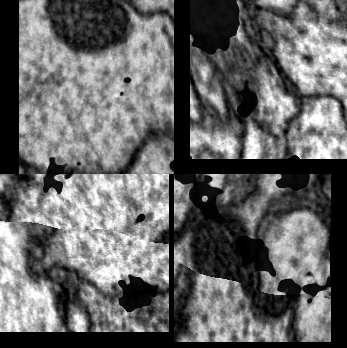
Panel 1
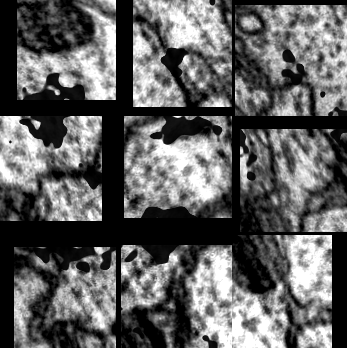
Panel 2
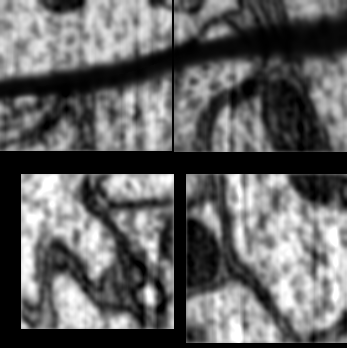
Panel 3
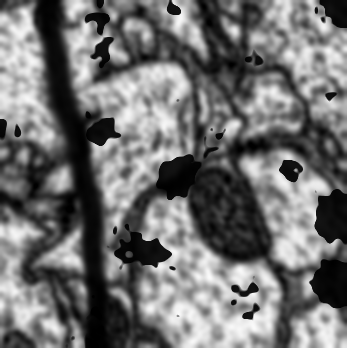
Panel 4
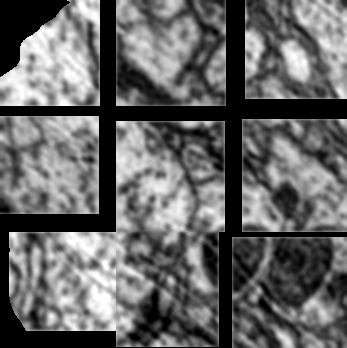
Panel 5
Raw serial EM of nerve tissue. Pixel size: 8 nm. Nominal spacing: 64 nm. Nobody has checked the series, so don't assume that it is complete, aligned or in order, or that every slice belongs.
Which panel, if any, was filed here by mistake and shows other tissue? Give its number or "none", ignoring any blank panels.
5

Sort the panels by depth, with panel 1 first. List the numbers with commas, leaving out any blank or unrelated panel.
1, 2, 4, 3

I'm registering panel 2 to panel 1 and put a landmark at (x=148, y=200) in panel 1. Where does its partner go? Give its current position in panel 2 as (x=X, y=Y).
(x=175, y=190)

